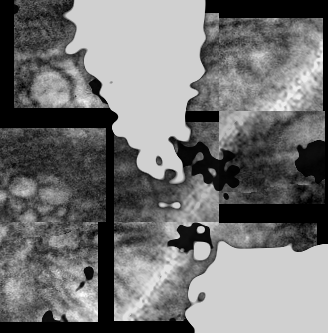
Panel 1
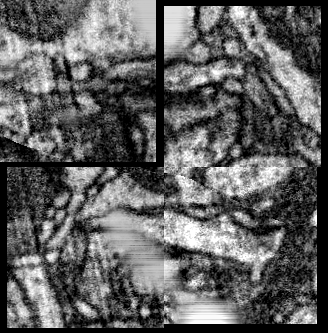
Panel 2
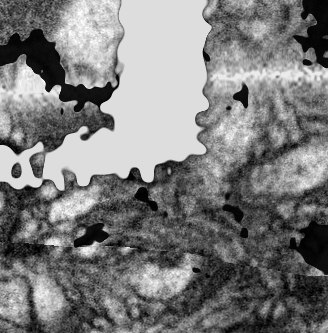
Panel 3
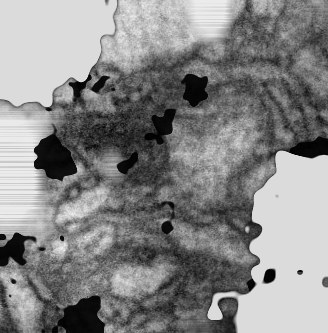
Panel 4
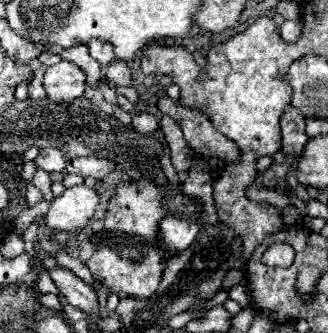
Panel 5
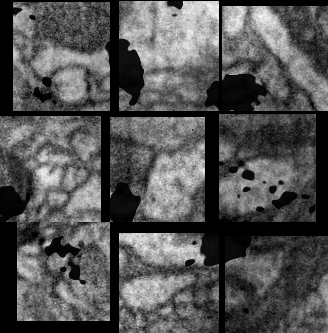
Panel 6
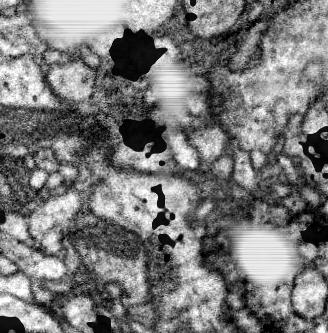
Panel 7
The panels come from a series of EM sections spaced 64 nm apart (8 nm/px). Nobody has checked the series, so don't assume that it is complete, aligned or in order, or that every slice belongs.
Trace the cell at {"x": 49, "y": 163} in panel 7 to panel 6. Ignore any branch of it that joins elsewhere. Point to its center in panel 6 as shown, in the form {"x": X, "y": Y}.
{"x": 51, "y": 154}

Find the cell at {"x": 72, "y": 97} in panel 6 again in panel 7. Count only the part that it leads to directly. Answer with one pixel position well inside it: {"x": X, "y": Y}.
{"x": 74, "y": 82}

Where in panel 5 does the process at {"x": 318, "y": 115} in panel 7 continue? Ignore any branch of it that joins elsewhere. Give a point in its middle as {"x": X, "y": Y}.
{"x": 315, "y": 127}

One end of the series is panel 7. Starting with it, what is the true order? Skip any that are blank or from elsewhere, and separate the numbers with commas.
7, 5, 1, 3, 4, 2, 6

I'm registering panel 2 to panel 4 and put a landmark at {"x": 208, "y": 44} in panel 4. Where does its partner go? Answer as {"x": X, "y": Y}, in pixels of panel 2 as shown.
{"x": 187, "y": 46}

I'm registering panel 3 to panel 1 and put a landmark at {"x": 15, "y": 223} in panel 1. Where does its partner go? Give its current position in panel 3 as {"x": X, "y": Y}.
{"x": 44, "y": 222}

